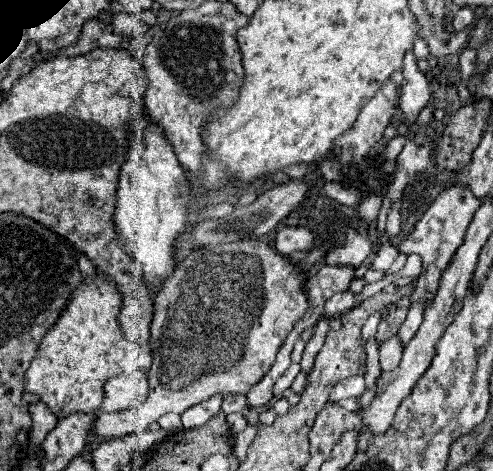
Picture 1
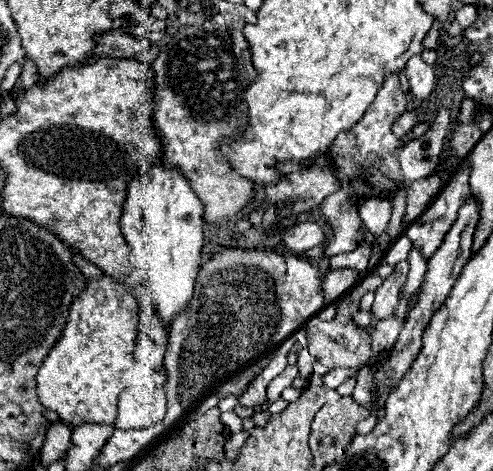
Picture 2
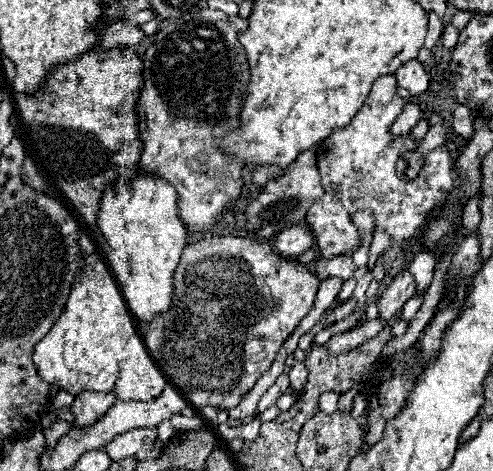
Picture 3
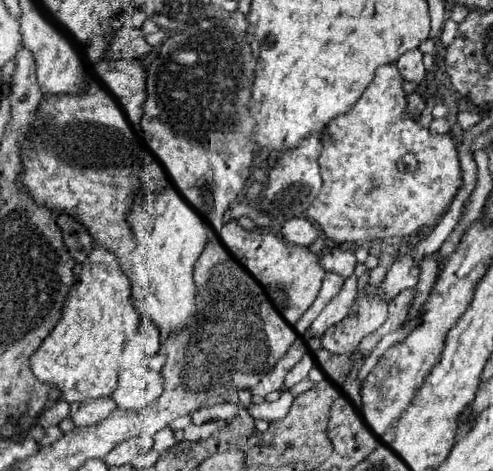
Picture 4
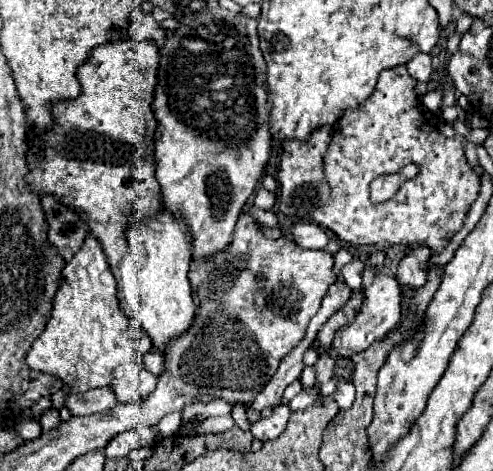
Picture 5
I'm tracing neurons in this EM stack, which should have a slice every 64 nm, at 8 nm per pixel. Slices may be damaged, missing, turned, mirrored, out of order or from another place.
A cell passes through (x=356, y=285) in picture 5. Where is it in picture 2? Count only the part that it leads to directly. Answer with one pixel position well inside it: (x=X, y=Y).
(x=359, y=260)

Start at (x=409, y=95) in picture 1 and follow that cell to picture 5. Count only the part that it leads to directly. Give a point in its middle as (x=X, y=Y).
(x=421, y=68)

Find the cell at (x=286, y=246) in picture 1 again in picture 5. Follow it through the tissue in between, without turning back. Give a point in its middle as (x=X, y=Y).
(x=310, y=236)

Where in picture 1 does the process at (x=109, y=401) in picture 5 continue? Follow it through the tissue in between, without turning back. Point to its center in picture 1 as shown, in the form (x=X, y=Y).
(x=67, y=442)

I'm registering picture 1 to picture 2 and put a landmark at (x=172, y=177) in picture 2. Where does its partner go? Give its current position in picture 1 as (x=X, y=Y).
(x=165, y=165)

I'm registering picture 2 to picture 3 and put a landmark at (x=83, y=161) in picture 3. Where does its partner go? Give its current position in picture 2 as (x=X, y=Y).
(x=105, y=163)

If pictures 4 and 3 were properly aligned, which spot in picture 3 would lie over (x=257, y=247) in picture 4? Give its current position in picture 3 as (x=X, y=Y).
(x=256, y=254)

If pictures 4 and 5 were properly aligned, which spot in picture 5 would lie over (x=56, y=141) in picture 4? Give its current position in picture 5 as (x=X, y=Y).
(x=47, y=139)

